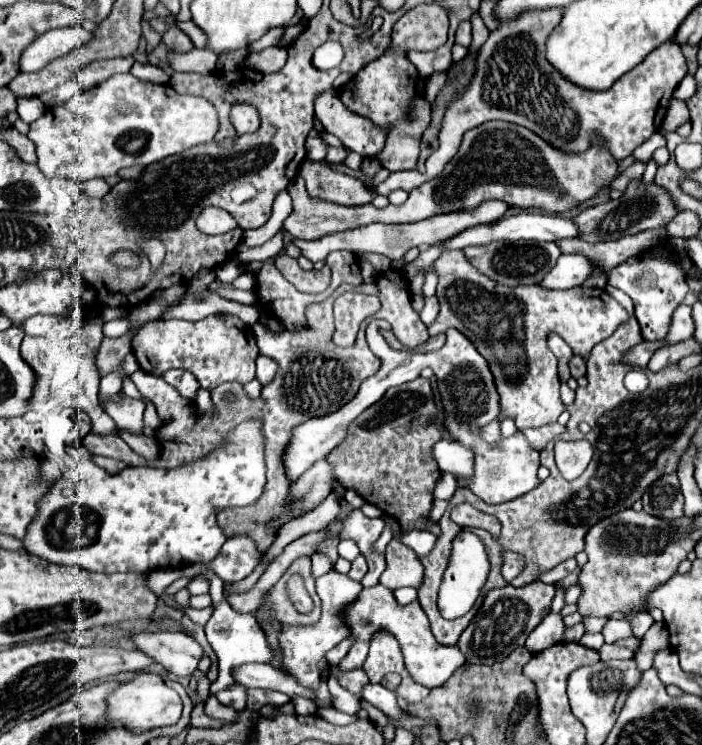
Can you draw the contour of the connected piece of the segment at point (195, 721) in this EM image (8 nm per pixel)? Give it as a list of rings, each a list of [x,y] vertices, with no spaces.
[[[199,703],[199,705],[193,707],[189,727],[205,727],[205,729],[213,727],[213,719],[209,719],[209,717],[205,715],[205,711],[203,711],[203,703]]]

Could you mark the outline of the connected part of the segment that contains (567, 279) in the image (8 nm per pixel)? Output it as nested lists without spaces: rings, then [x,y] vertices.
[[[561,255],[541,285],[547,289],[569,289],[581,285],[585,279],[589,279],[589,275],[595,275],[597,271],[599,267],[593,265],[593,261],[585,255]]]

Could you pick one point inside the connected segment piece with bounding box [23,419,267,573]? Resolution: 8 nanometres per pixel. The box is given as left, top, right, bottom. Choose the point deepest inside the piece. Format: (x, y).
(141, 519)

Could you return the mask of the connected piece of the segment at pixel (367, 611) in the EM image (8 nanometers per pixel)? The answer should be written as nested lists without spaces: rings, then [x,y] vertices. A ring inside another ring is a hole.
[[[381,583],[375,587],[363,589],[363,593],[357,597],[357,603],[353,603],[353,607],[349,611],[345,611],[345,619],[349,619],[349,625],[351,625],[349,635],[353,637],[353,645],[351,645],[349,653],[343,657],[343,661],[339,663],[339,667],[343,671],[361,669],[361,665],[367,659],[371,635],[375,635],[379,631],[387,631],[397,639],[401,645],[403,657],[405,657],[407,671],[413,675],[415,681],[419,681],[429,689],[443,685],[453,675],[453,671],[465,663],[463,653],[455,645],[447,647],[447,645],[441,645],[435,641],[431,627],[429,627],[429,619],[427,619],[425,611],[421,609],[419,601],[411,601],[409,605],[397,605],[393,591],[389,591]]]

